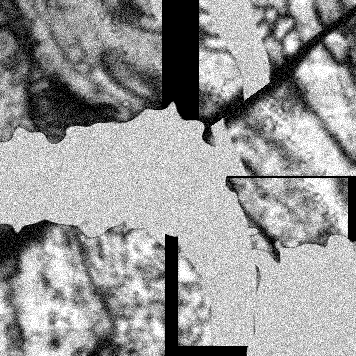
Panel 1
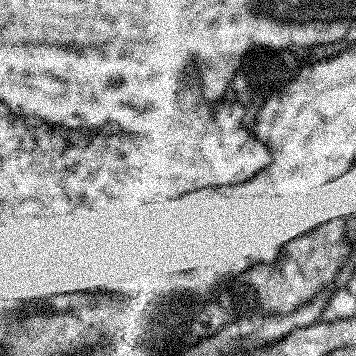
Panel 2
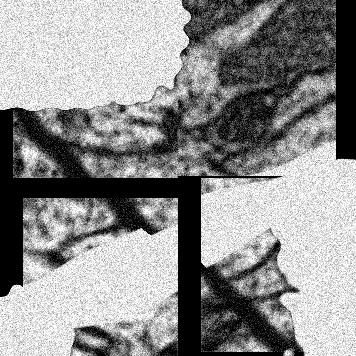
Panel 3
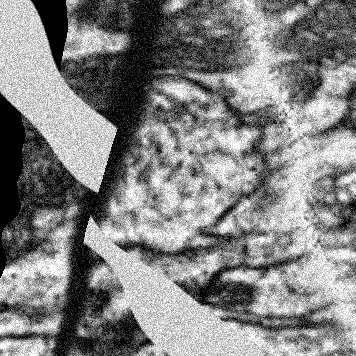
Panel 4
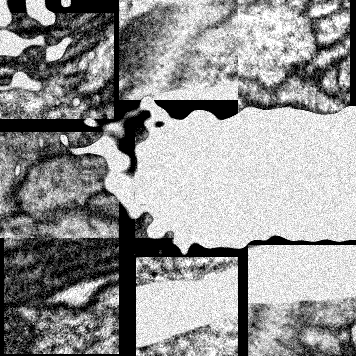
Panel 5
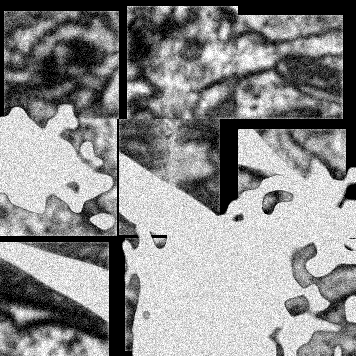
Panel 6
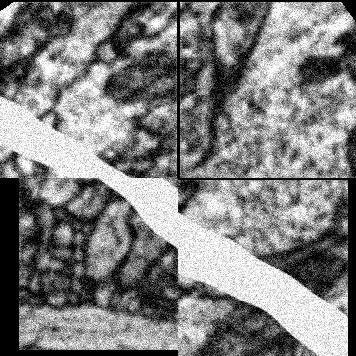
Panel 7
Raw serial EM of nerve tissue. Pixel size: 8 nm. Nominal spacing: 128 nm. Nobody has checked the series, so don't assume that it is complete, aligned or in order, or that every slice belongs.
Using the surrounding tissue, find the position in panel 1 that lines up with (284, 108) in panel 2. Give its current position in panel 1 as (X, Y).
(116, 108)

